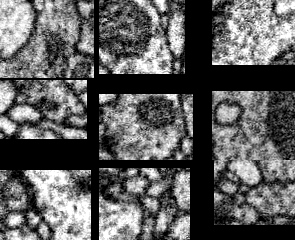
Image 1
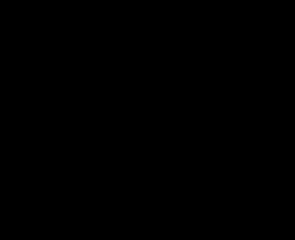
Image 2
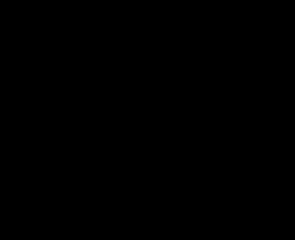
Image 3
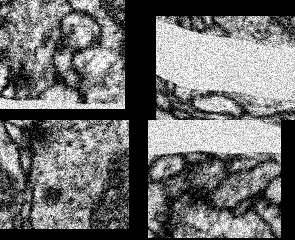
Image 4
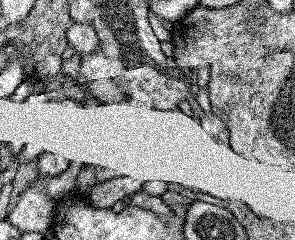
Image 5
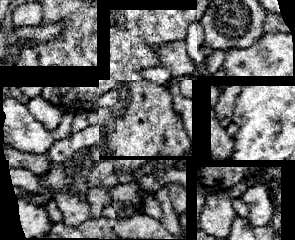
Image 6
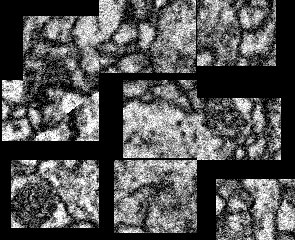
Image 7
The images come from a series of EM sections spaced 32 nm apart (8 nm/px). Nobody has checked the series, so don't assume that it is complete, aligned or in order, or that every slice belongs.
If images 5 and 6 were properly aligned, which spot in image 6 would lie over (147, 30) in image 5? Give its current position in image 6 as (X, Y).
(82, 137)

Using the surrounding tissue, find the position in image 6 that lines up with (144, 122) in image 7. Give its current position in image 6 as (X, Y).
(258, 128)

